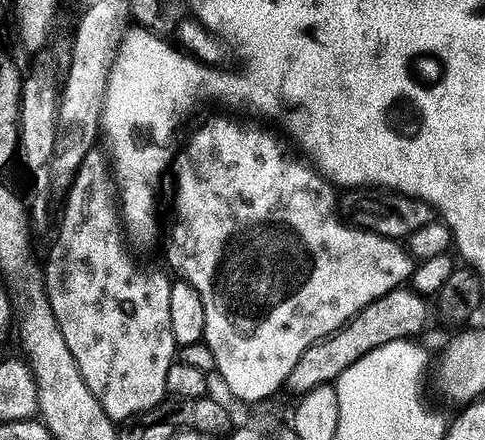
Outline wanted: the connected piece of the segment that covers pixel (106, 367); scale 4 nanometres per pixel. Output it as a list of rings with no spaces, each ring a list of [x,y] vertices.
[[[102,151],[90,153],[82,160],[82,166],[74,174],[74,182],[68,186],[70,193],[66,197],[66,210],[62,213],[62,226],[58,229],[58,238],[54,241],[54,250],[50,253],[50,262],[46,265],[46,274],[44,280],[46,283],[46,294],[50,300],[52,311],[56,315],[56,323],[59,324],[60,331],[64,335],[64,343],[68,343],[68,351],[72,351],[72,359],[76,359],[76,367],[80,367],[80,375],[84,383],[88,383],[88,391],[96,395],[100,407],[115,423],[141,419],[145,413],[152,411],[157,405],[161,405],[167,400],[166,384],[168,383],[168,371],[176,363],[176,354],[179,351],[179,345],[172,335],[172,277],[169,272],[161,273],[158,269],[141,269],[134,262],[132,254],[126,250],[128,246],[127,238],[124,236],[124,222],[120,216],[120,201],[116,196],[116,186],[114,184],[114,174],[112,166],[108,160],[107,154]]]

